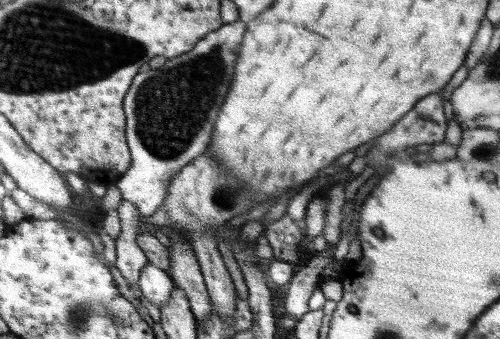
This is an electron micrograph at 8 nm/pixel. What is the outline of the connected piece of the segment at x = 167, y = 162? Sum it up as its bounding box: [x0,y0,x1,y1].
[116,19,247,216]

